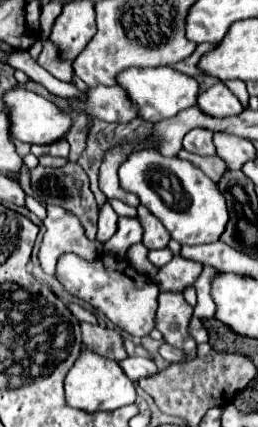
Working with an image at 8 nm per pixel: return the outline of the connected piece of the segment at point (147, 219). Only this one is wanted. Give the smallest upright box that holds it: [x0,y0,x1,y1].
[137,205,171,249]

